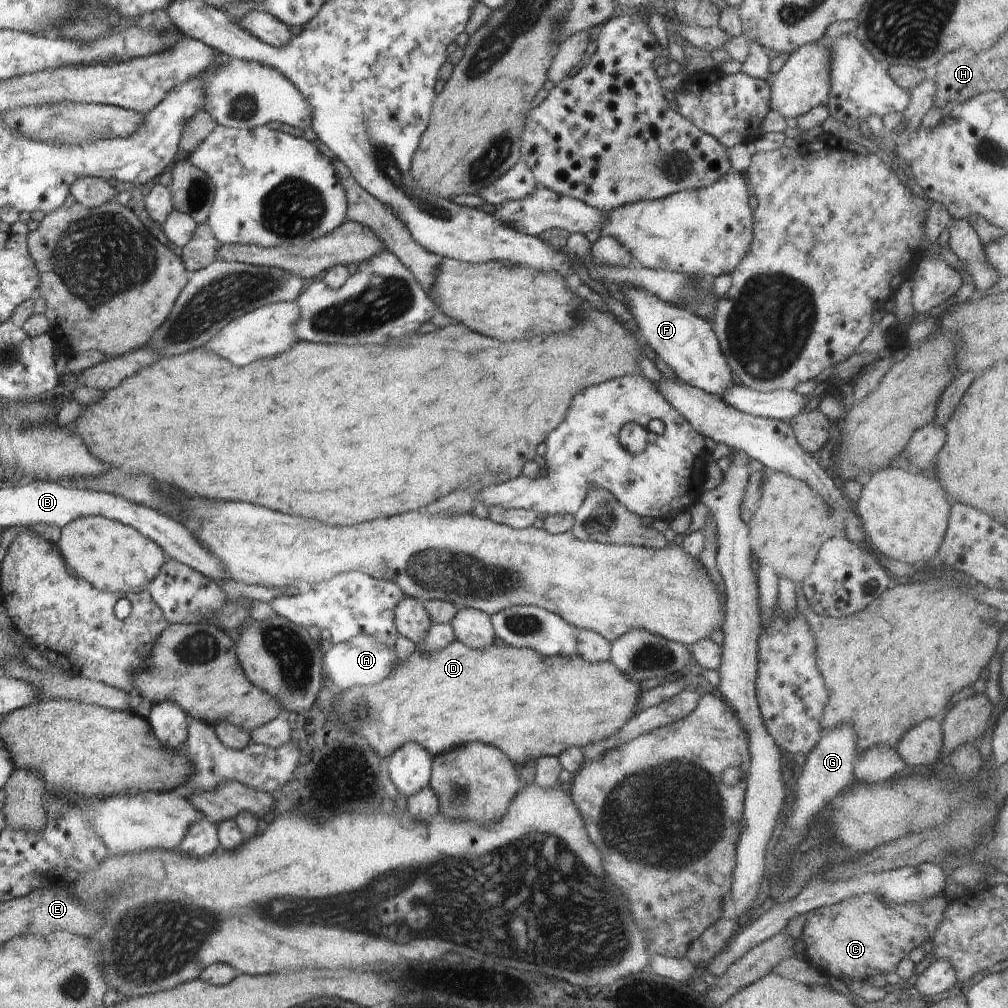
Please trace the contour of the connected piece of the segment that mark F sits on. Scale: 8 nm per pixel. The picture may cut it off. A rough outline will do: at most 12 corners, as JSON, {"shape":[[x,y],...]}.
{"shape":[[620,287],[649,344],[677,378],[714,396],[732,371],[712,321]]}

